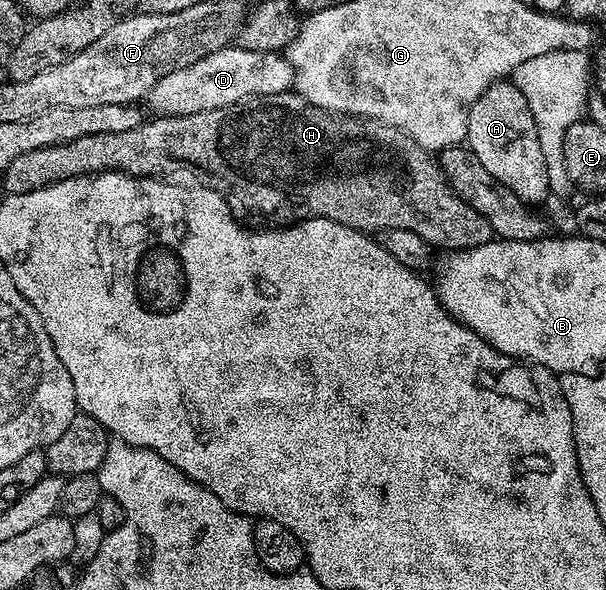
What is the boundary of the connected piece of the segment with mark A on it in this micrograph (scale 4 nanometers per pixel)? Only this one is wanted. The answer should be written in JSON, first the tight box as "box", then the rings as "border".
{"box":[465,79,550,207],"border":[[[502,79],[493,82],[469,106],[465,141],[469,152],[475,155],[475,159],[479,159],[479,163],[483,163],[483,167],[487,167],[487,172],[495,175],[495,179],[499,183],[503,183],[503,187],[507,187],[507,191],[511,191],[526,205],[537,207],[540,201],[550,199],[547,165],[544,163],[535,119],[532,117],[527,101],[522,97],[519,87],[514,85],[512,80]]]}

